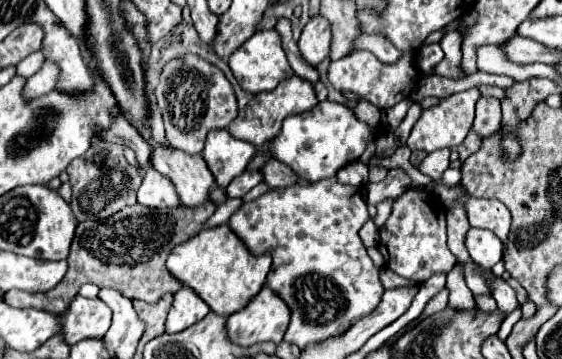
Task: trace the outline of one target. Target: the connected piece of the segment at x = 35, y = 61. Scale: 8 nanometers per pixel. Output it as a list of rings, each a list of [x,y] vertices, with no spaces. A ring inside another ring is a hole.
[[[35,51],[31,53],[29,57],[25,57],[19,65],[17,65],[17,75],[23,75],[23,77],[31,77],[33,73],[37,73],[41,69],[45,61],[45,55],[41,51]]]

